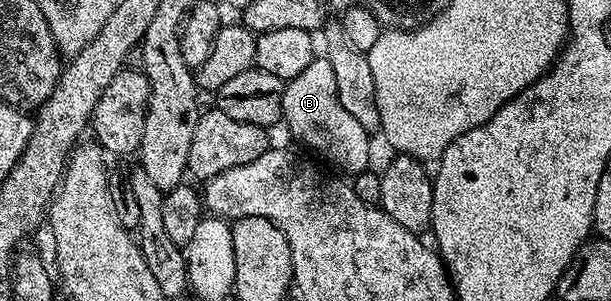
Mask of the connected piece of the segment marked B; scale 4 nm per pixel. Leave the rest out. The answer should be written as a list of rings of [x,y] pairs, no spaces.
[[[316,56],[300,72],[299,76],[289,79],[282,94],[283,121],[288,124],[294,142],[306,146],[332,165],[348,173],[348,176],[361,174],[369,169],[370,132],[344,109],[336,95],[336,78],[331,62],[324,56]]]

